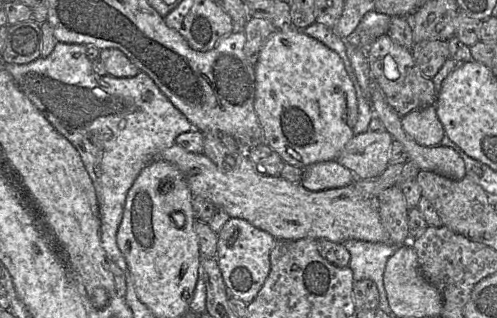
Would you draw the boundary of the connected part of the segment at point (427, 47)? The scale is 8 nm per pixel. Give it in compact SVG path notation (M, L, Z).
M424 40L413 44L412 56L423 75L433 79L450 57L448 41Z

